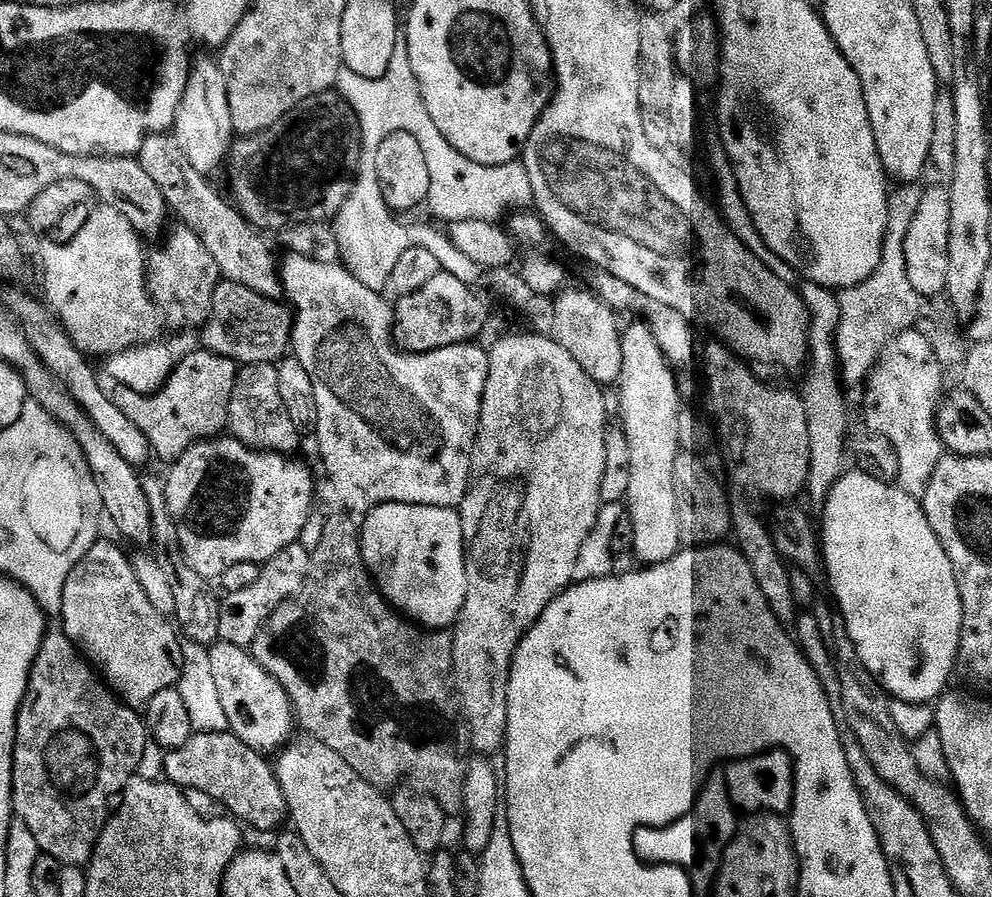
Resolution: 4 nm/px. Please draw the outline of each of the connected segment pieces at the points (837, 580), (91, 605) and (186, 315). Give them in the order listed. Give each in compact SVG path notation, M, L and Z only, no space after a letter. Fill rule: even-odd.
M859 470L845 471L844 476L830 490L830 498L822 509L824 528L822 524L822 551L824 553L824 567L826 569L827 587L832 587L832 596L836 599L838 615L846 622L846 630L850 642L854 642L854 650L858 650L858 658L880 681L880 687L889 697L910 702L911 704L932 704L939 701L949 687L948 679L952 672L957 671L956 656L960 652L960 631L962 630L962 598L958 594L958 582L954 578L954 566L950 566L950 558L946 558L946 550L942 550L942 542L938 542L938 534L930 526L924 513L921 501L903 492L899 486L893 486L889 481L879 480L870 474Z
M97 539L82 562L70 570L58 616L64 619L64 635L95 665L120 699L130 708L144 710L154 694L177 687L183 664L182 640L177 625L158 614L146 598L129 553L104 539Z
M181 222L173 223L160 242L146 256L148 293L152 295L156 309L160 311L167 327L169 324L175 330L203 329L210 318L214 290L222 279L218 262L214 262L214 254L210 254L206 246L202 246L202 238L198 238L196 231Z

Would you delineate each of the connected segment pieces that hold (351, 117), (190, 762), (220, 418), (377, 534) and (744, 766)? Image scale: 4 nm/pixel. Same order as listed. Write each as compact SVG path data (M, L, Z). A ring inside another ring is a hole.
M329 90L322 94L314 94L306 98L294 110L290 110L274 126L270 126L261 132L255 132L253 136L239 137L230 149L230 165L232 164L232 193L231 199L237 208L255 228L267 230L276 228L283 230L296 223L318 223L320 221L331 221L340 212L340 207L348 200L348 195L352 193L352 185L356 182L356 172L360 169L360 123L354 114L354 110L344 101L344 97L335 90Z
M231 731L197 732L192 735L190 742L186 742L186 746L178 746L165 755L164 776L167 783L175 784L181 790L185 788L206 790L206 794L210 794L210 798L214 798L217 805L223 811L225 808L228 811L225 813L231 814L237 821L245 825L248 823L250 827L257 828L260 832L275 833L281 827L279 824L289 819L288 803L282 794L282 786L278 782L273 765L269 761L267 764L264 760L267 759L261 753L246 746L246 742L232 735Z
M193 350L177 363L159 392L145 394L117 387L114 399L118 410L122 410L122 414L126 414L126 418L146 434L155 459L157 456L160 460L175 462L192 444L219 437L227 429L237 371L236 361L230 358L207 350Z
M379 504L363 517L360 549L364 565L385 600L407 619L433 630L451 629L460 619L467 578L462 522L457 509Z
M764 744L756 752L736 752L736 756L720 756L720 770L726 776L730 806L736 812L770 810L772 814L796 812L796 788L800 788L800 772L796 772L796 756L788 744Z

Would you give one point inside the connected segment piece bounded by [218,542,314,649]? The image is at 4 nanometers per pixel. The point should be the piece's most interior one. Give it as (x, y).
(243, 613)

